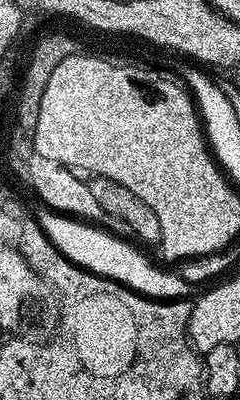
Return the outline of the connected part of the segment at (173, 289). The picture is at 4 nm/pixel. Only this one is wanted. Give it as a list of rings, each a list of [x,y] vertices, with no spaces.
[[[46,215],[46,219],[37,221],[45,235],[52,240],[54,247],[77,267],[121,283],[146,298],[159,301],[187,298],[189,291],[192,291],[192,285],[184,281],[182,275],[174,271],[164,271],[154,265],[140,250],[130,245],[132,243],[129,240],[121,236],[118,238],[74,217],[69,218],[66,223],[62,223],[62,219],[54,219],[54,215]]]

